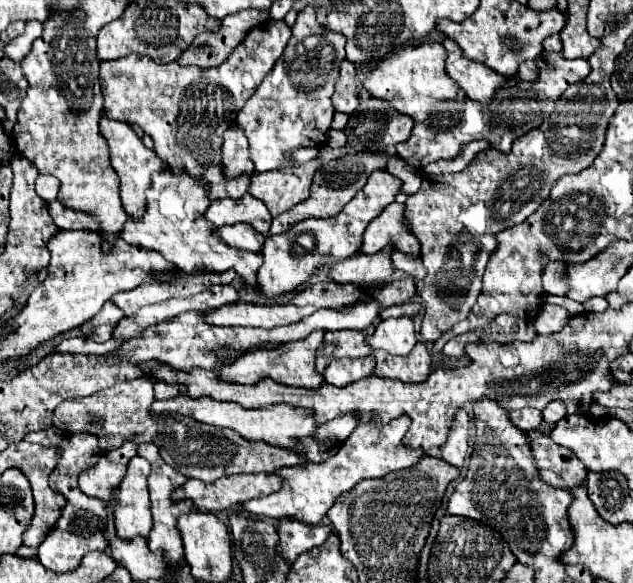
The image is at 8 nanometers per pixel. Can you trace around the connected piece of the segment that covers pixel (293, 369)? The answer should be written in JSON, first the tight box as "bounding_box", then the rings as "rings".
{"bounding_box":[222,331,324,389],"rings":[[[314,331],[306,339],[286,343],[274,351],[248,351],[242,357],[238,357],[230,367],[222,367],[222,379],[230,383],[248,383],[254,385],[262,379],[272,379],[282,385],[290,387],[306,387],[306,389],[318,389],[324,379],[316,371],[316,349],[320,347],[324,337],[324,331]]]}

